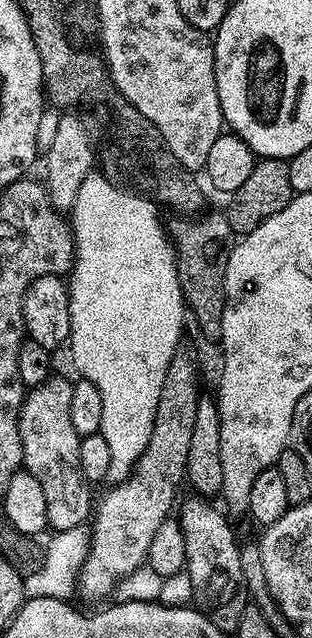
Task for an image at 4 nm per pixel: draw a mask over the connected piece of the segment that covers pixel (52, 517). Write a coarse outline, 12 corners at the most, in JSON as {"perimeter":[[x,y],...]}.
{"perimeter":[[70,377],[26,391],[23,466],[45,492],[47,525],[83,526],[92,487],[69,416]]}

